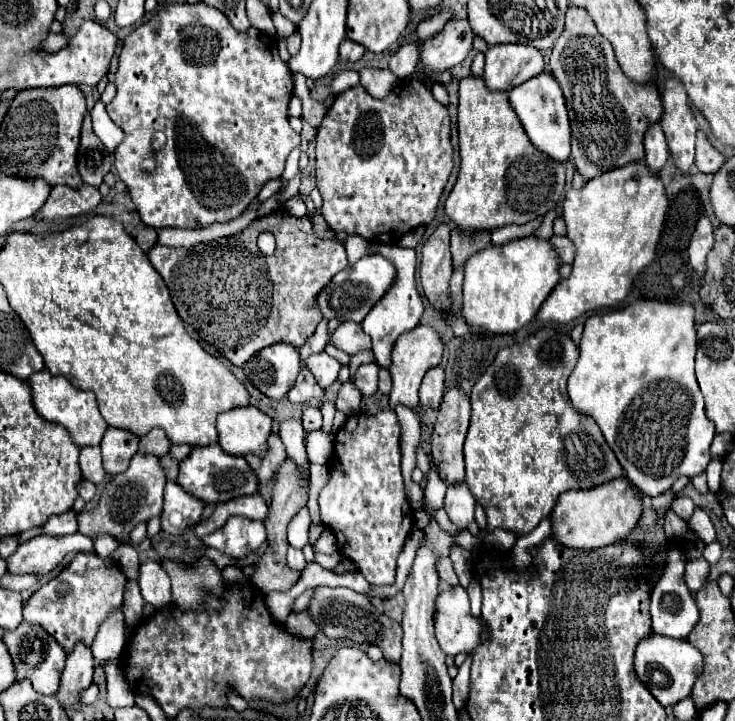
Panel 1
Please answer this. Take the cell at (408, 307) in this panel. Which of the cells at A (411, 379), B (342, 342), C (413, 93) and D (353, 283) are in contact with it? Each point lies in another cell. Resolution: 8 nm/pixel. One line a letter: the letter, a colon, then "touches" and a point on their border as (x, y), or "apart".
A: touches (395, 342)
B: touches (368, 334)
C: touches (384, 243)
D: touches (387, 288)

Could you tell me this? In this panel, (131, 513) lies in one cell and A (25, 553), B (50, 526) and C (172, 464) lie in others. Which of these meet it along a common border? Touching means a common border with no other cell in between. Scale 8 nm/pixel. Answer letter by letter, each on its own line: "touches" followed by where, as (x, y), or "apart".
A: touches (84, 535)
B: touches (77, 522)
C: touches (162, 469)

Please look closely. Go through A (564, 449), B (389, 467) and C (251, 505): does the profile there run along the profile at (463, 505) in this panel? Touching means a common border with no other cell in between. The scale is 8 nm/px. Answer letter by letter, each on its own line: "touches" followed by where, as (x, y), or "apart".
A: touches (471, 493)
B: apart
C: apart

